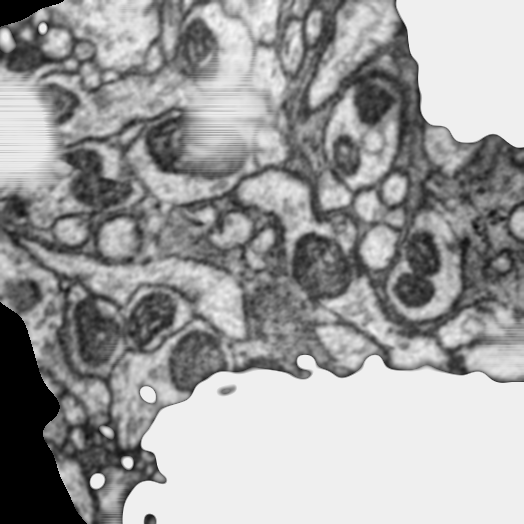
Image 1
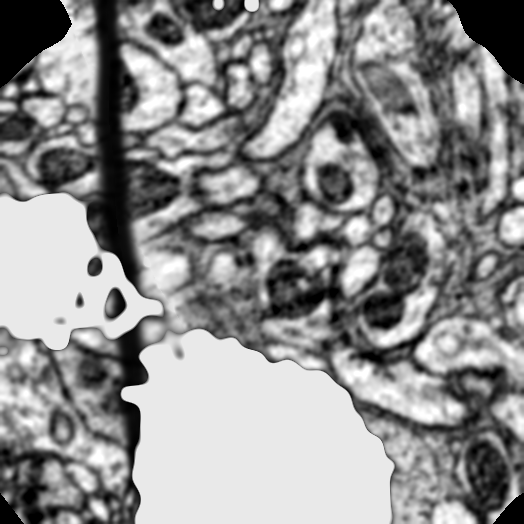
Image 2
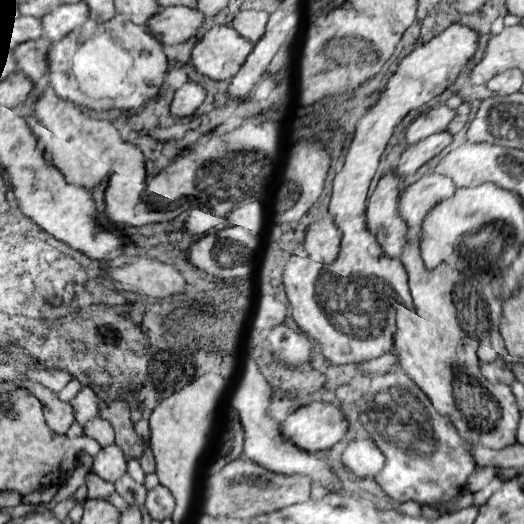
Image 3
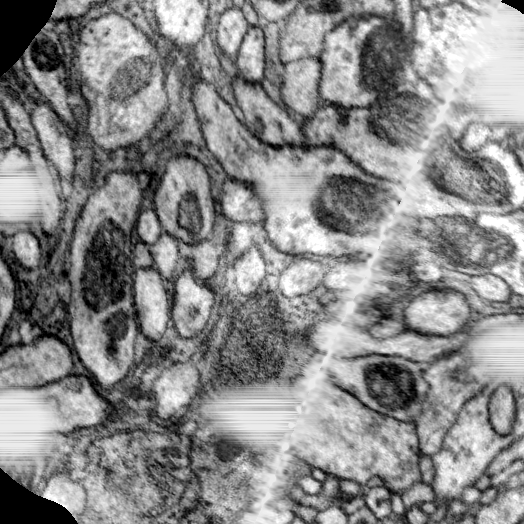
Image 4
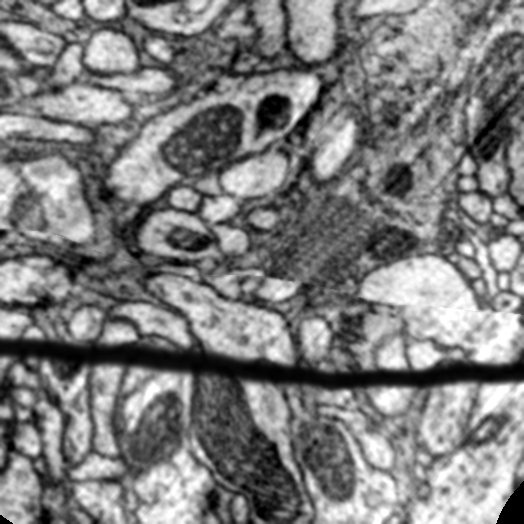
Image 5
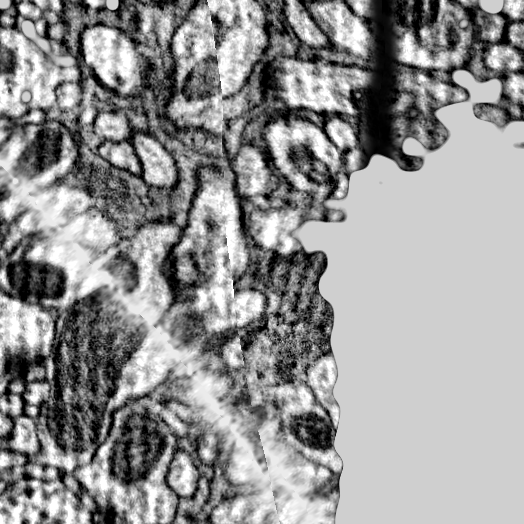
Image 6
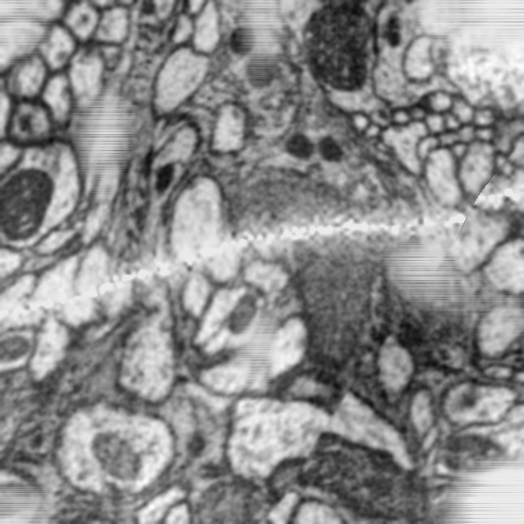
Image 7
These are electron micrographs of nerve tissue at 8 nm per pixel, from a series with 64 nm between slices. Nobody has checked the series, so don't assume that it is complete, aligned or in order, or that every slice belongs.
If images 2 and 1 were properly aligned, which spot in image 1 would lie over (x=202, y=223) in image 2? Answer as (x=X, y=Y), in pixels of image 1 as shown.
(x=261, y=188)

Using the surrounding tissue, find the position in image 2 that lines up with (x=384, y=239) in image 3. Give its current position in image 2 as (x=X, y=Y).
(x=183, y=143)

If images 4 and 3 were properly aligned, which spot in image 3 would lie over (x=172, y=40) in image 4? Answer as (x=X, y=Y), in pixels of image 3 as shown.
(x=407, y=75)

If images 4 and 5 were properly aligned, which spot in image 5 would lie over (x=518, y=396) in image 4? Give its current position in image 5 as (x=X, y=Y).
(x=489, y=450)

